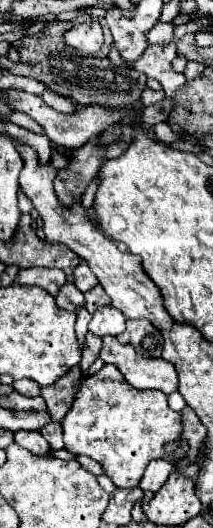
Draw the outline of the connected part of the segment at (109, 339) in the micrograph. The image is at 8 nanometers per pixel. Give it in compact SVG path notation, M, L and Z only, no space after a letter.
M113 335L103 337L99 359L113 363L135 389L161 389L167 395L177 391L179 381L171 363L165 359L141 357L131 345L121 345Z

